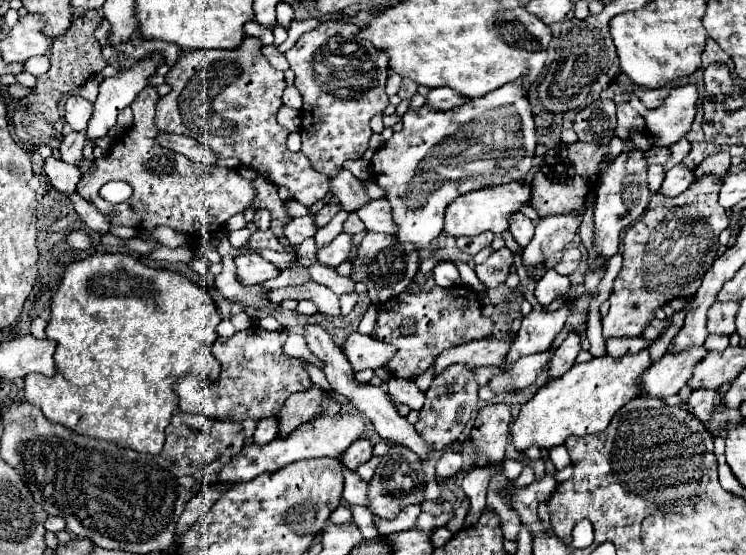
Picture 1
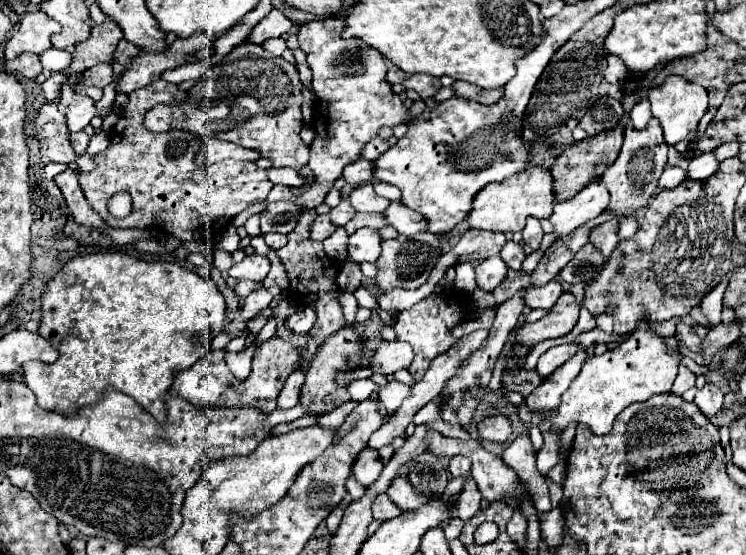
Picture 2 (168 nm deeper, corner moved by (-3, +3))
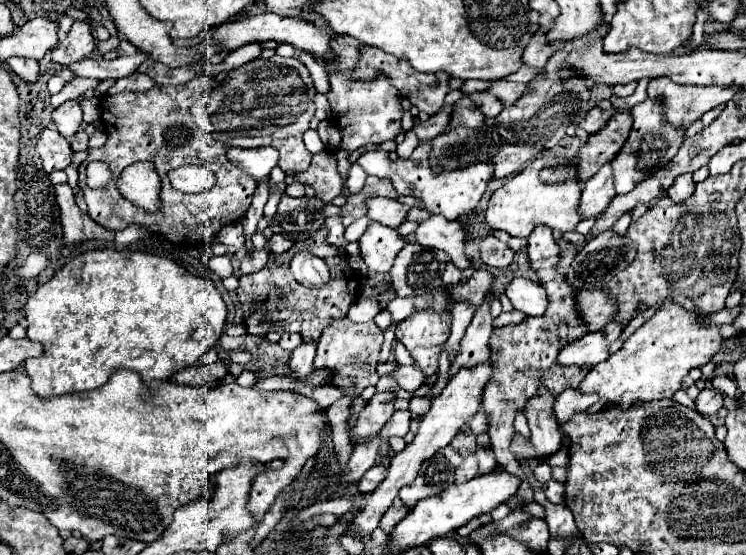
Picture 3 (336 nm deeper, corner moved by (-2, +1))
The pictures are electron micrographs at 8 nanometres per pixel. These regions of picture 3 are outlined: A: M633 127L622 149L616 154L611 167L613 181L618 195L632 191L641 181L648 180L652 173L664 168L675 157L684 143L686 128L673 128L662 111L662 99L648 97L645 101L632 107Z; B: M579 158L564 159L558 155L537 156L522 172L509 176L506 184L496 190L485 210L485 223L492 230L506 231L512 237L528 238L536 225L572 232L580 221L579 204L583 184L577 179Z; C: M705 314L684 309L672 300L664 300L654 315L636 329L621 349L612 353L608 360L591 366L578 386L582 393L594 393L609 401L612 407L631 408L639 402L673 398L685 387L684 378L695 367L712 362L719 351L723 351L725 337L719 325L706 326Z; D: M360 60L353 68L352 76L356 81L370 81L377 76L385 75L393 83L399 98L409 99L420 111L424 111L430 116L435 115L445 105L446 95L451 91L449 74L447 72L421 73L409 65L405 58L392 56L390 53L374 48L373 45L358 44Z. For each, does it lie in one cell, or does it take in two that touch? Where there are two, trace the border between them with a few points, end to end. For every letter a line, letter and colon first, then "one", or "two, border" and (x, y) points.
A: one
B: one
C: one
D: one

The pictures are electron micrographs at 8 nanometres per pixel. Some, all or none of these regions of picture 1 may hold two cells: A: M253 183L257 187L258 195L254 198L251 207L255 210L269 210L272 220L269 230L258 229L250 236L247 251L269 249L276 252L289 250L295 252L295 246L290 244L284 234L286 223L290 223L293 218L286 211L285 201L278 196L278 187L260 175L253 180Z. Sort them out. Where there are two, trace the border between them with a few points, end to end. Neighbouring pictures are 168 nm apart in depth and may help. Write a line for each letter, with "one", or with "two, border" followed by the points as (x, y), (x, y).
A: two, border (269, 228), (283, 245), (288, 248), (293, 246)

